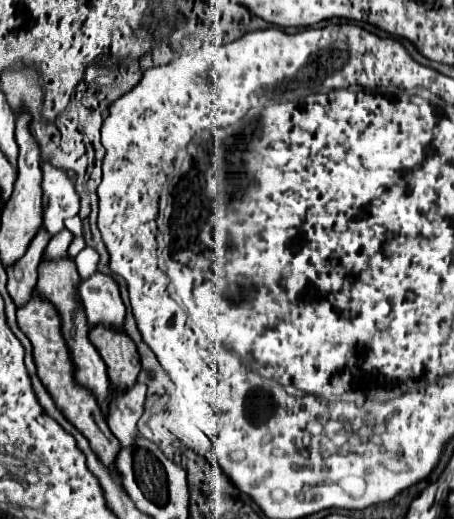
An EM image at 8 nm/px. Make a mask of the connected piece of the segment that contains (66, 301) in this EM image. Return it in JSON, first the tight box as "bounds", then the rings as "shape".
{"bounds":[37,259,109,407],"shape":[[[63,259],[63,263],[41,263],[39,265],[39,281],[37,281],[37,289],[39,293],[43,293],[43,297],[47,297],[59,311],[61,315],[61,321],[63,321],[63,335],[65,335],[65,341],[69,345],[69,351],[71,351],[71,357],[73,357],[73,363],[77,367],[75,371],[75,379],[91,389],[99,401],[101,407],[105,407],[107,399],[109,399],[109,375],[107,375],[107,367],[101,359],[101,355],[97,353],[97,349],[93,347],[93,343],[89,341],[87,333],[89,333],[89,325],[87,325],[87,317],[85,317],[85,311],[83,311],[83,305],[79,303],[79,299],[75,299],[75,287],[81,283],[81,277],[77,273],[77,267],[75,267],[75,261],[73,259]]]}

